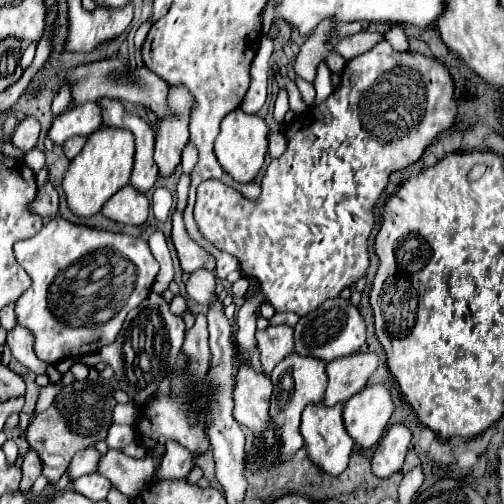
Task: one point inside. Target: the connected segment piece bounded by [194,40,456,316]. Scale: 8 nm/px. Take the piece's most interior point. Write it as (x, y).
(304, 238)

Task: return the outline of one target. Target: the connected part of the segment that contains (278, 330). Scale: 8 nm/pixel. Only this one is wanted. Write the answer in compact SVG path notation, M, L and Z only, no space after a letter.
M270 324L266 330L256 332L256 342L264 372L272 372L282 358L294 352L294 330L288 324Z

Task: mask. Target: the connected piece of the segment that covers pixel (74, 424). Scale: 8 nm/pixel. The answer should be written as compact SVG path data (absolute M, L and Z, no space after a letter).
M86 378L64 386L50 404L50 408L34 416L32 424L26 428L26 440L30 448L36 448L42 462L42 474L48 478L50 484L60 480L76 452L90 448L98 440L106 438L106 432L112 424L114 406L114 386L110 382Z

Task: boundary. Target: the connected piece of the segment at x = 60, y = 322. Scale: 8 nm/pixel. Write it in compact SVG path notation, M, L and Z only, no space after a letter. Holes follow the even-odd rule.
M62 216L52 218L34 238L16 242L14 254L32 278L32 286L16 302L18 322L34 334L34 352L46 364L80 358L112 344L126 314L150 294L160 268L144 240L72 224ZM96 268L108 268L108 284L82 306L82 286L96 282Z

